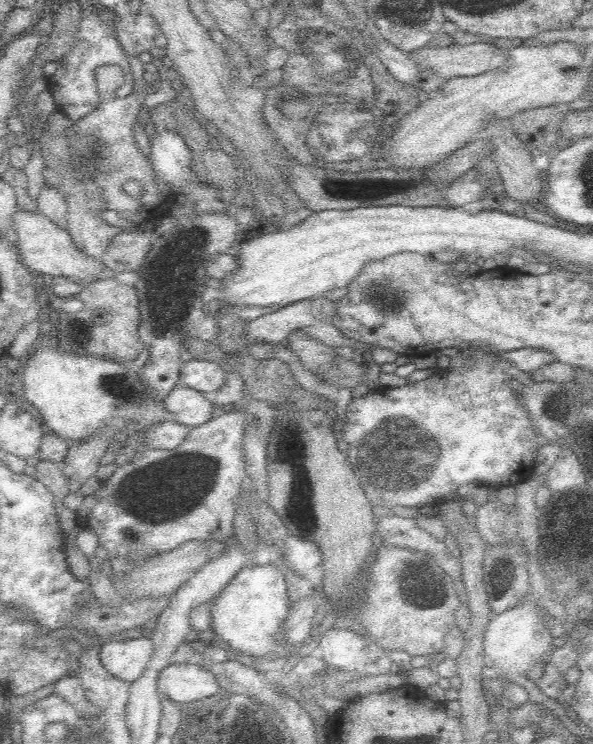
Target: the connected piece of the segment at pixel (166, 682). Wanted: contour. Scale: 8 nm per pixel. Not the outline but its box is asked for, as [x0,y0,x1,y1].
[158,662,222,708]

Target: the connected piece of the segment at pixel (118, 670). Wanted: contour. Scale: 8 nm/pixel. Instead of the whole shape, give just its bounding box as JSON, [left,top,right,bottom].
[100,638,154,682]

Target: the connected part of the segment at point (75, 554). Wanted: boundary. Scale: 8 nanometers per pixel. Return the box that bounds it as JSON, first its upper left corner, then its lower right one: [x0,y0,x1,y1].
[38,460,94,580]

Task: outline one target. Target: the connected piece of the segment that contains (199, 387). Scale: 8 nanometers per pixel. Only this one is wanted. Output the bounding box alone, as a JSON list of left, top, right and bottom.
[180,360,226,392]

